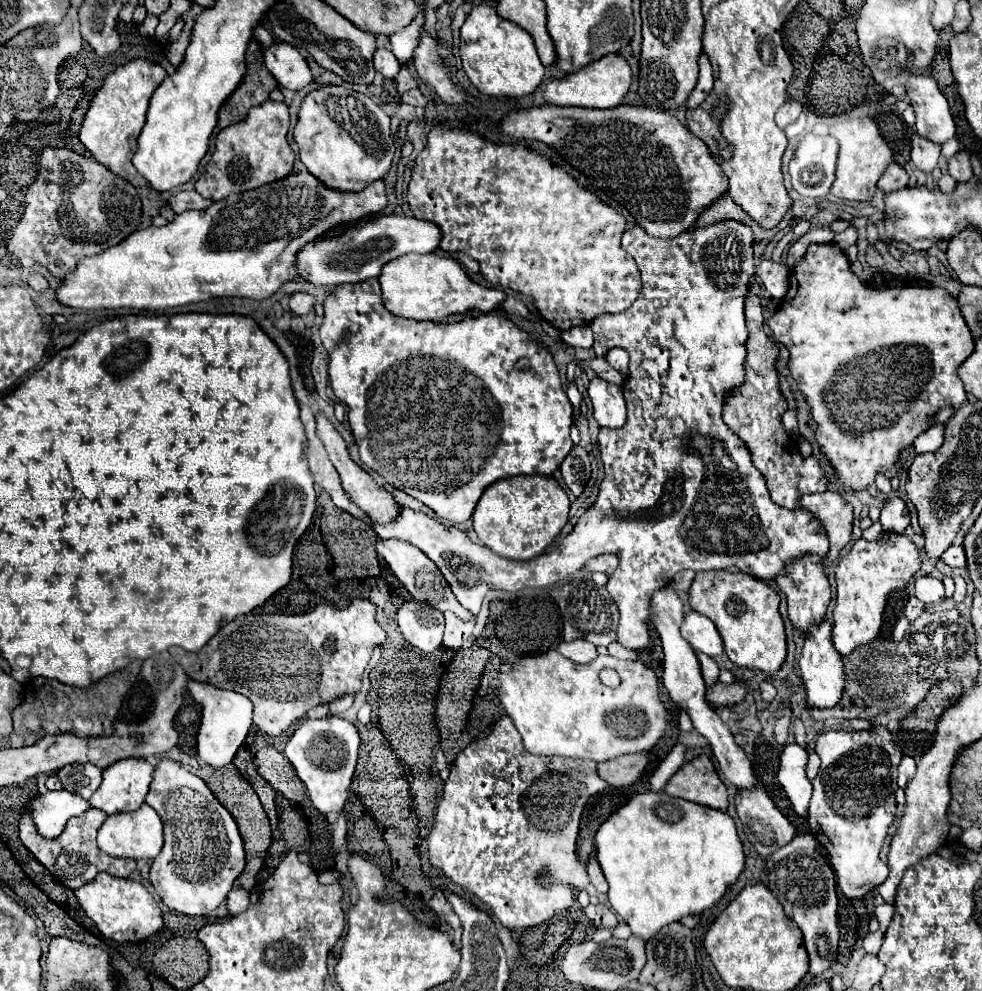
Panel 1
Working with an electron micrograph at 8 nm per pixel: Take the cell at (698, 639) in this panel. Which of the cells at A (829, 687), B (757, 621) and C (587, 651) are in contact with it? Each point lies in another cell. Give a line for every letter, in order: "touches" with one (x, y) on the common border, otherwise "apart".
A: apart
B: touches (713, 624)
C: apart

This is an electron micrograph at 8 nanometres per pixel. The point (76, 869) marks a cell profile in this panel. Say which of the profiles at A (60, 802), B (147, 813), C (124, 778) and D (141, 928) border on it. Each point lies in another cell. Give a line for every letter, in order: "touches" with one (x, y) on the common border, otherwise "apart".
A: touches (62, 828)
B: touches (97, 843)
C: touches (100, 809)
D: touches (105, 872)

